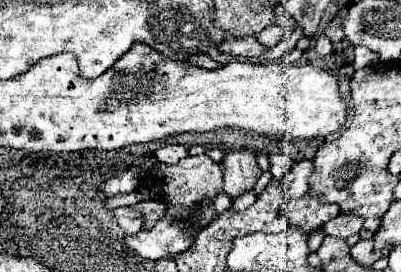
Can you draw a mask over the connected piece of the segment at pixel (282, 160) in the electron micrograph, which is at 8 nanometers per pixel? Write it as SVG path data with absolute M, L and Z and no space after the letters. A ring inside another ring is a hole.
M285 154L271 156L271 174L273 178L281 178L291 168L291 160Z

